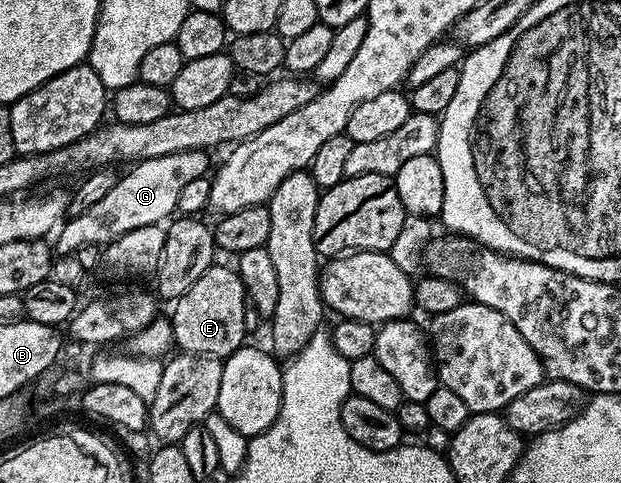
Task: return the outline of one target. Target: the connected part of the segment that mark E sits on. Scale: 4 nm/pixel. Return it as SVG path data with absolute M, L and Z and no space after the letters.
M220 262L213 263L206 274L202 274L202 278L198 278L198 282L174 302L173 308L176 309L170 313L170 319L175 347L180 352L221 358L238 351L246 339L244 296L244 283L235 267L223 268Z

